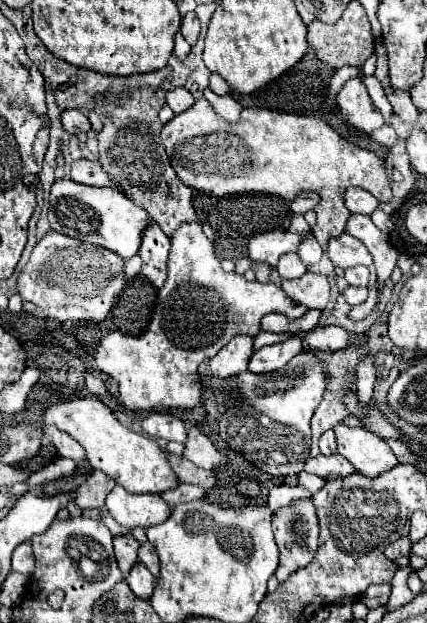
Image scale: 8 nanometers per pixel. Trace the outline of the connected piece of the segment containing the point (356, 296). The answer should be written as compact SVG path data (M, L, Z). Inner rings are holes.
M347 287L343 291L343 295L345 295L349 305L359 305L359 303L363 303L367 299L367 291L369 291L367 287Z

